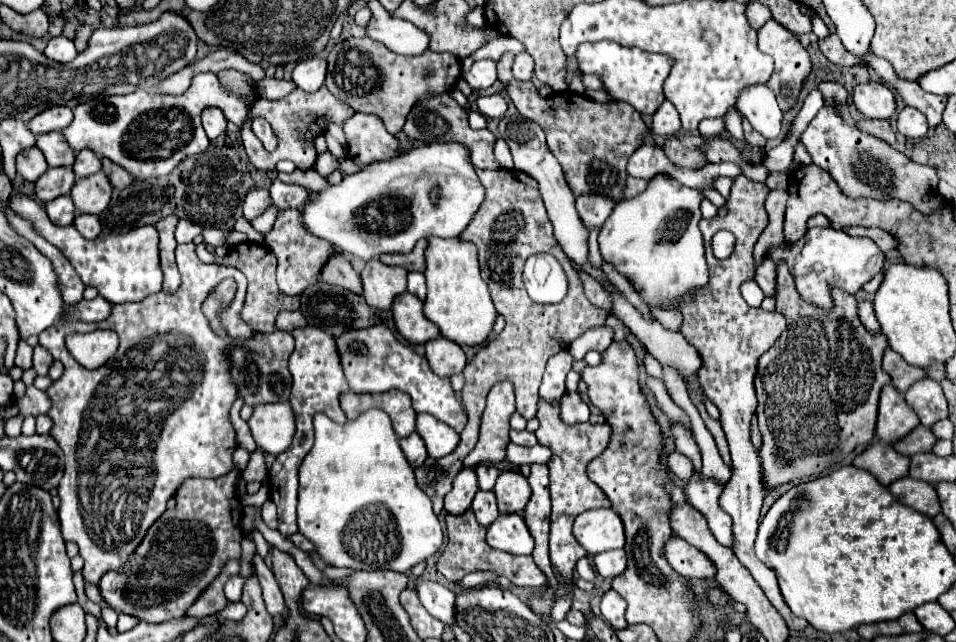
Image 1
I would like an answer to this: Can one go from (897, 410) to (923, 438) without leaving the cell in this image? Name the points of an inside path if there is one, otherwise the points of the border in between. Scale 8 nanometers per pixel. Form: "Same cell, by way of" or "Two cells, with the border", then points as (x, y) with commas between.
Two cells, with the border (891, 445), (893, 444), (893, 441), (900, 440), (900, 438), (907, 436), (910, 432), (912, 432), (914, 428), (916, 428), (916, 426), (921, 425)

